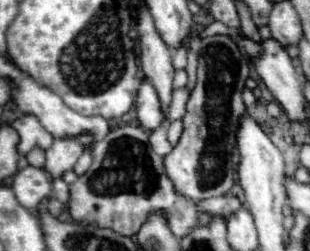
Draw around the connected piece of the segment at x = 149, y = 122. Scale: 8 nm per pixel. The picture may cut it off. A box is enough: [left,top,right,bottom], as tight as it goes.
[136,80,164,132]

